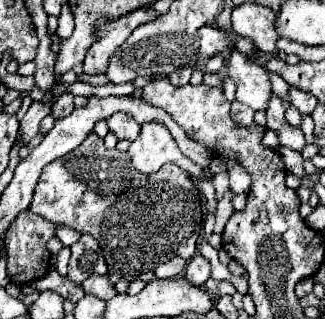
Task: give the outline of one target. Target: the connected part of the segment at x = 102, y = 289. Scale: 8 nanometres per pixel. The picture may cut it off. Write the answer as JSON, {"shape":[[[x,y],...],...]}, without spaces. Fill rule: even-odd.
{"shape":[[[98,274],[96,276],[88,276],[82,282],[82,288],[84,288],[86,294],[94,294],[94,296],[98,296],[102,300],[110,300],[116,294],[114,286],[108,282],[108,276],[98,276]]]}

